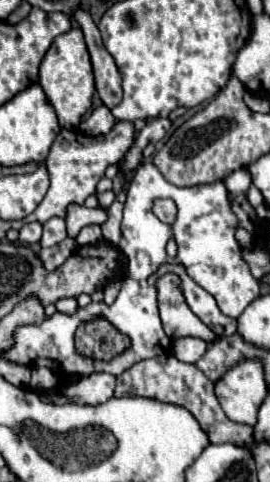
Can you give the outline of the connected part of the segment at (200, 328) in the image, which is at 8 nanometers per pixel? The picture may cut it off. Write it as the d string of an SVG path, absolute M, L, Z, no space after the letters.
M164 274L156 282L158 308L164 332L176 340L182 336L196 336L202 340L216 340L216 334L188 308L180 290L180 278L176 274Z

